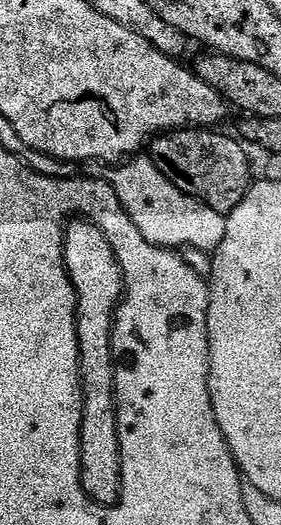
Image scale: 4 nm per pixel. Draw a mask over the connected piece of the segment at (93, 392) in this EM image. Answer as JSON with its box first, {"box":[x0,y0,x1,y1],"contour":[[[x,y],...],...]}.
{"box":[63,219,124,506],"contour":[[[83,219],[71,220],[63,232],[63,255],[70,280],[78,297],[77,341],[78,376],[82,382],[82,425],[80,433],[81,487],[87,491],[91,503],[110,506],[119,501],[122,484],[122,462],[120,461],[118,426],[116,425],[116,405],[114,404],[115,371],[112,357],[111,333],[114,327],[114,314],[121,302],[124,291],[122,270],[116,261],[107,238],[91,223]]]}

